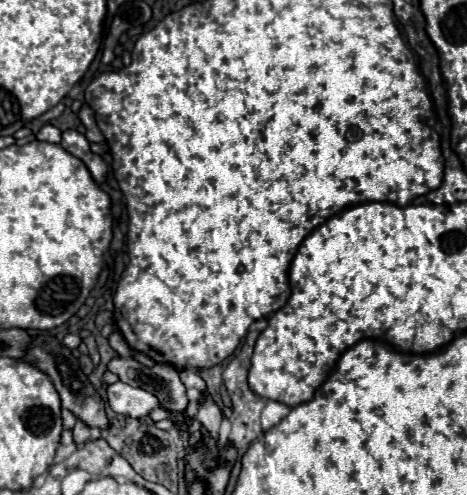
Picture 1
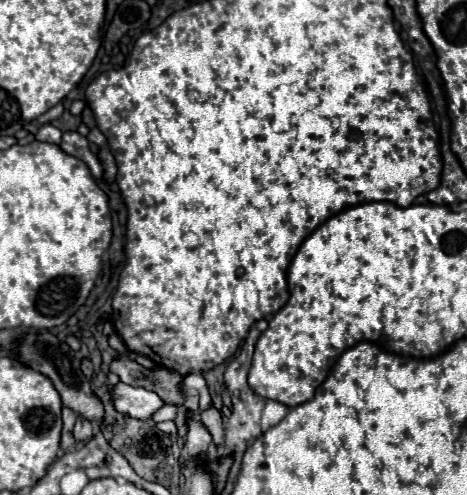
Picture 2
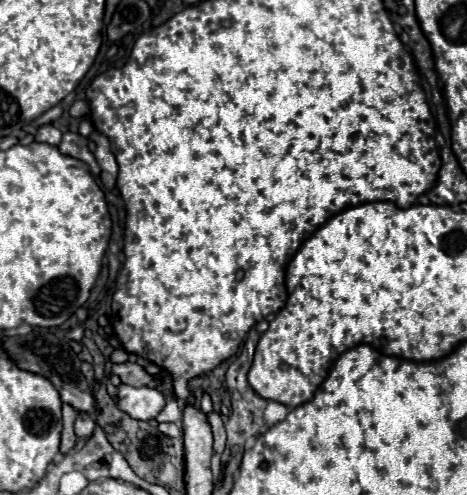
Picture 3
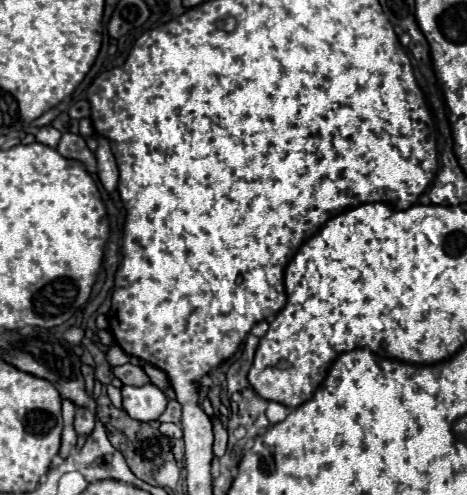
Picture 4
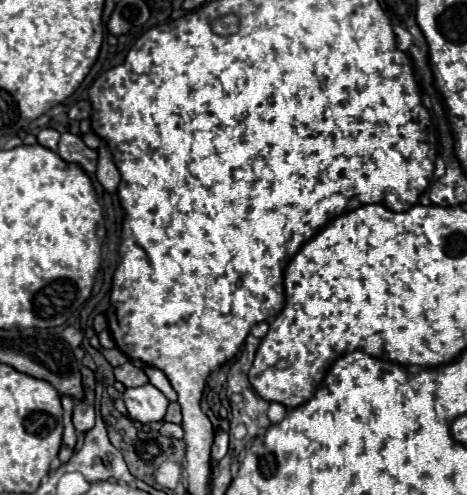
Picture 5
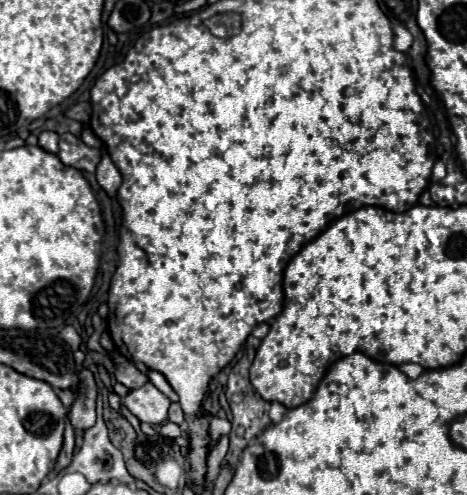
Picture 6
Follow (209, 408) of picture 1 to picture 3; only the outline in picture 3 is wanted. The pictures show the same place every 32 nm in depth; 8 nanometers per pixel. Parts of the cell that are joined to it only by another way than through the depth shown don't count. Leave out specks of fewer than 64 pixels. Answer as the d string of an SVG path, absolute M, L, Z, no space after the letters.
M212 412L212 414L208 414L208 422L210 422L212 434L214 434L214 452L222 454L224 446L226 446L226 430L224 430L222 418L220 418L220 414Z

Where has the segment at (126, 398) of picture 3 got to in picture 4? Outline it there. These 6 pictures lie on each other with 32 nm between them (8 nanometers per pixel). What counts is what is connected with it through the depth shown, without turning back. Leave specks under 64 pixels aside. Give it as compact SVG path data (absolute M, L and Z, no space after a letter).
M146 384L140 388L122 386L122 404L130 418L140 422L152 422L158 420L166 410L168 398L154 384Z

